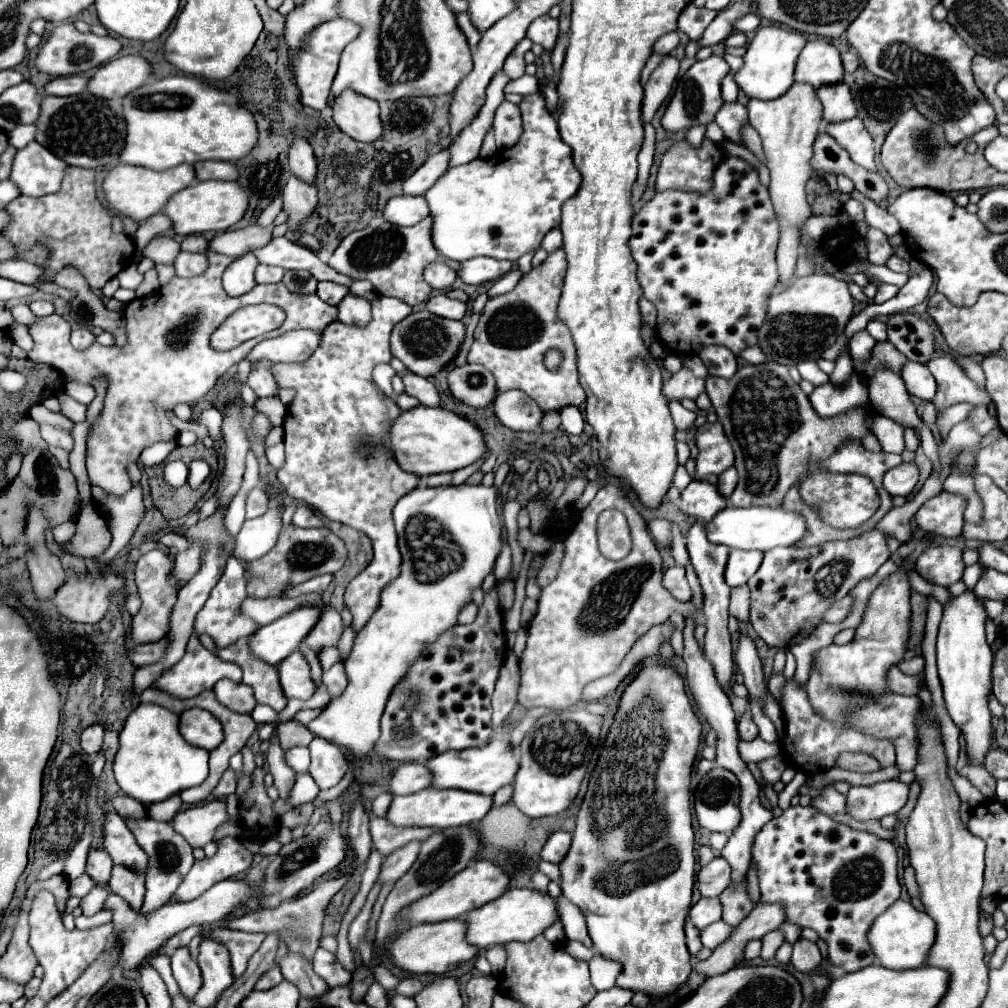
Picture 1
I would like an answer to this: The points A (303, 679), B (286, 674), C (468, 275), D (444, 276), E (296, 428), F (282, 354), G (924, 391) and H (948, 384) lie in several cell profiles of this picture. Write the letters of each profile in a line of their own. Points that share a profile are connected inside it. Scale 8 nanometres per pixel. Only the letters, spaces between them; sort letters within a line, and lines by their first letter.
A B
C
D
E
F
G
H

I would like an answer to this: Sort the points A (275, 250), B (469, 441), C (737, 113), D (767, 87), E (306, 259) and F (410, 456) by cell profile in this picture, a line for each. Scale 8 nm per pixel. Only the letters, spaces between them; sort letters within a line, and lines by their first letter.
A E
B F
C
D

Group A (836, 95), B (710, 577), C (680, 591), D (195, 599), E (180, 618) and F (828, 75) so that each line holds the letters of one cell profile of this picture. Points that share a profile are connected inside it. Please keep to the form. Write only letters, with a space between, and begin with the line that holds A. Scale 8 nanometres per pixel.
A
B
C
D E
F

